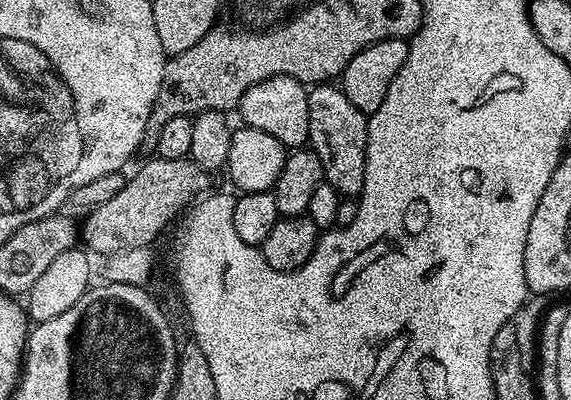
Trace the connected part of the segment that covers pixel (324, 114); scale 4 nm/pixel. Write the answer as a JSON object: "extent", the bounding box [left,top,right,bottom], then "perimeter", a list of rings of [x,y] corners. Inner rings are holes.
{"extent":[306,83,367,198],"perimeter":[[[333,83],[315,84],[306,93],[308,98],[309,147],[320,158],[325,183],[331,184],[339,196],[357,198],[364,186],[364,166],[366,165],[367,113],[356,110],[352,102],[342,93],[341,87]]]}

